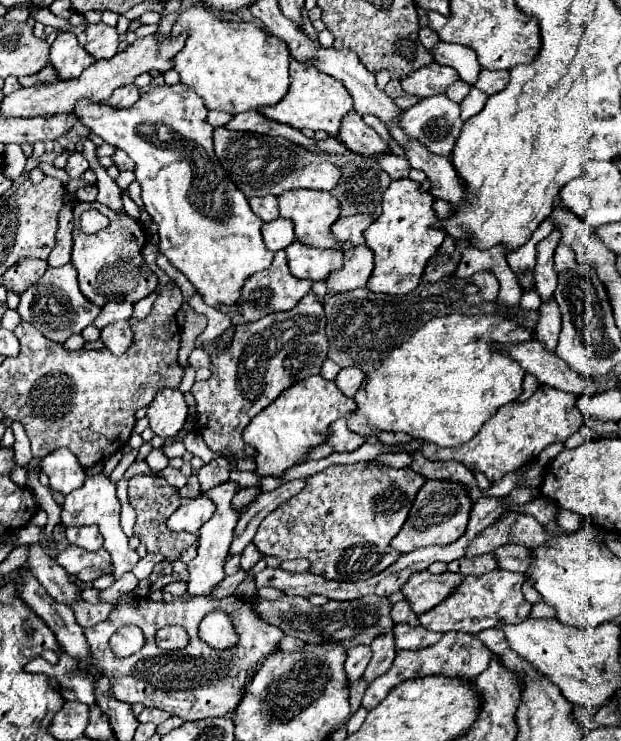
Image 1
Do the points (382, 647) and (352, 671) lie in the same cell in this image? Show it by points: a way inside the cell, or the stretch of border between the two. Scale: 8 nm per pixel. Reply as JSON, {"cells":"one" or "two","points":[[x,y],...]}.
{"cells":"two","points":[[363,677],[363,674],[365,673],[365,670],[367,669],[367,666],[369,665],[371,658],[373,657],[370,645]]}

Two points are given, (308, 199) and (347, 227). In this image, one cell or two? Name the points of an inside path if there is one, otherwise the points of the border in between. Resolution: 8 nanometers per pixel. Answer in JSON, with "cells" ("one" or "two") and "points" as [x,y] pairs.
{"cells":"two","points":[[340,217],[333,224],[332,233],[334,233],[334,237],[338,241],[347,241],[348,243],[352,244],[352,247]]}

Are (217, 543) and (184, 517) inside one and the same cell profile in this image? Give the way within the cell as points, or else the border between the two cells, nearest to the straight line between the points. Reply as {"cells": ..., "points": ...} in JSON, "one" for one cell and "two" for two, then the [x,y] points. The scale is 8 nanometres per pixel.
{"cells":"two","points":[[198,535],[201,526],[203,526],[203,524],[205,524],[207,520],[211,519],[211,516],[213,516],[216,510],[216,504],[206,495]]}

